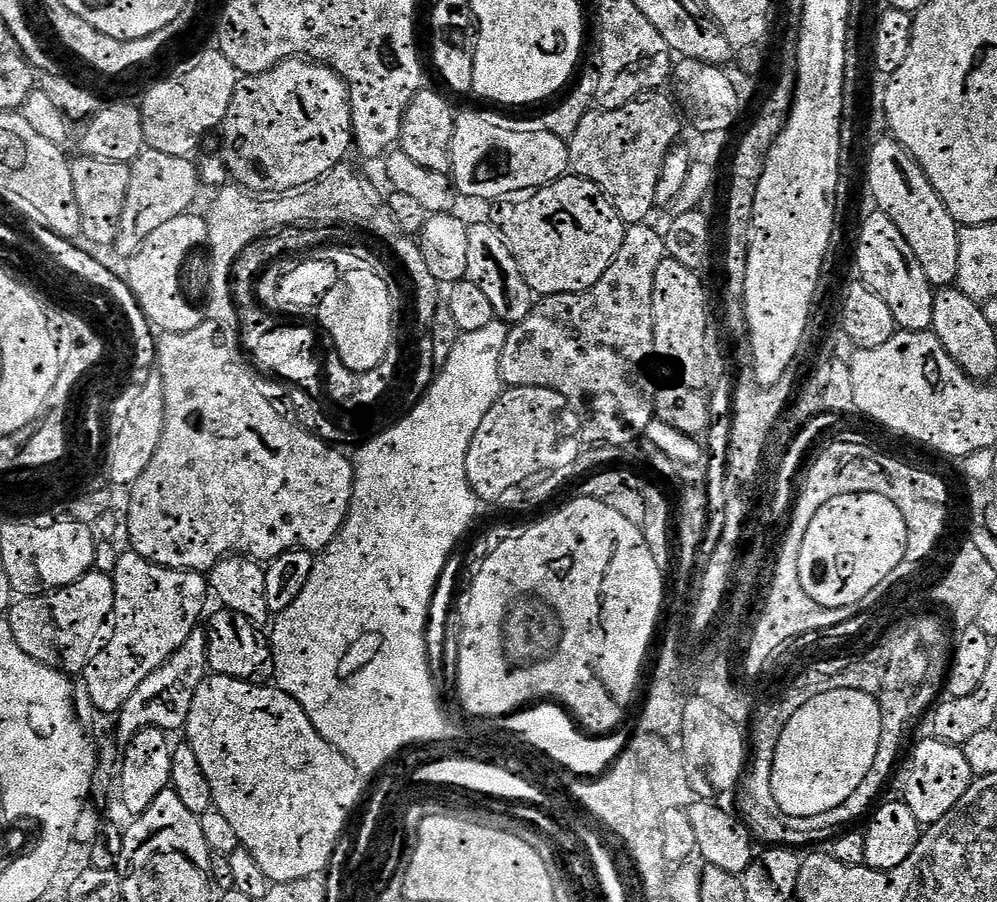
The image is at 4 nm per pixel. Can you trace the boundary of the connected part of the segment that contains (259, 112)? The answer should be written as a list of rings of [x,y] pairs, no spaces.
[[[308,58],[281,60],[260,76],[244,76],[237,83],[226,118],[220,127],[221,158],[229,177],[251,194],[272,194],[277,190],[303,190],[316,184],[345,159],[354,144],[348,87],[335,72]]]

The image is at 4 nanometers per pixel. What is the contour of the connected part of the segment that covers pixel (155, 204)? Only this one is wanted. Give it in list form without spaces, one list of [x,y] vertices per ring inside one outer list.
[[[145,147],[144,160],[137,164],[133,161],[130,166],[136,169],[136,176],[130,174],[130,190],[126,202],[128,203],[128,220],[136,220],[136,224],[158,224],[162,226],[166,218],[180,216],[187,213],[192,207],[192,199],[196,196],[196,188],[201,187],[200,176],[192,176],[193,170],[197,169],[195,164],[188,168],[193,162],[180,164],[184,157],[171,156],[160,151],[159,148]]]

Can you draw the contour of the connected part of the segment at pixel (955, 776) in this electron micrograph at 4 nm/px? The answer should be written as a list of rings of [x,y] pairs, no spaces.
[[[929,738],[922,741],[912,752],[912,765],[908,768],[908,785],[905,786],[903,795],[910,810],[920,819],[921,825],[931,826],[941,823],[944,817],[969,795],[968,787],[972,783],[974,777],[963,747],[945,740]]]

